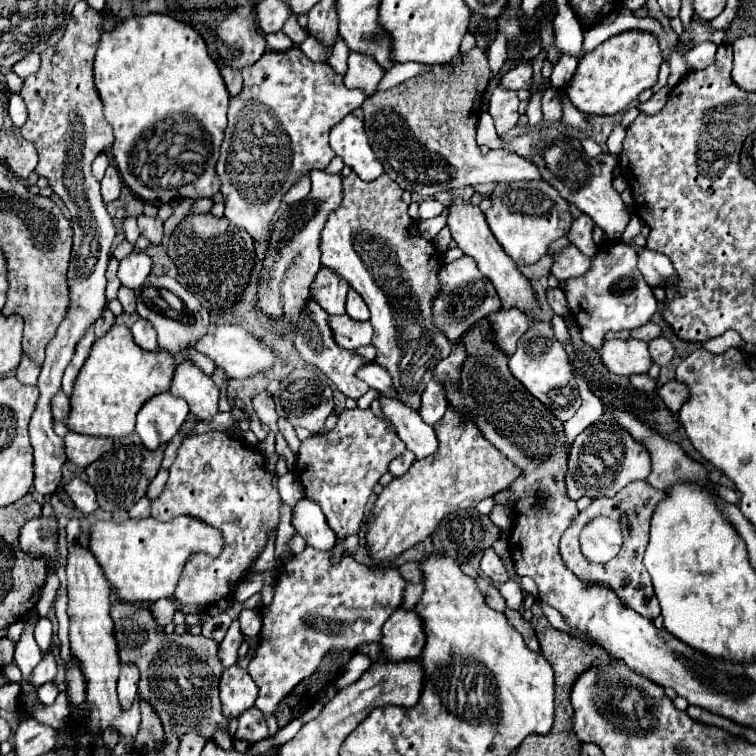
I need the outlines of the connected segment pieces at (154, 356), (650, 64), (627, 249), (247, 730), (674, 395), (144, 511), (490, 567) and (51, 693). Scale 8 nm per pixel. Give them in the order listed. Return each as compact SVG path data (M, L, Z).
M114 325L104 337L94 341L90 359L86 367L78 373L72 393L72 411L70 411L70 431L100 435L100 437L126 437L134 431L136 413L140 407L154 395L166 393L174 379L176 361L170 353L164 351L146 351L140 349L128 325Z
M624 31L584 55L566 91L580 111L590 115L616 115L628 109L642 91L656 85L662 63L664 57L656 35L648 31Z
M606 241L598 249L590 271L582 277L568 279L564 291L568 307L580 325L582 339L594 349L600 349L606 331L632 331L646 325L658 311L658 301L638 271L636 249L620 241Z
M250 707L238 717L238 729L236 729L236 739L242 739L246 743L256 743L268 737L268 723L266 717L256 709Z
M668 381L668 383L664 383L664 385L658 389L658 395L660 395L660 399L666 403L666 407L668 407L672 413L678 413L678 409L682 407L682 403L688 399L686 385L682 385L682 383L678 383L678 381Z
M142 497L142 499L130 509L130 517L132 517L132 519L150 517L150 499L148 499L148 497Z
M488 547L488 549L484 551L484 557L482 557L482 563L480 563L480 569L482 569L482 573L484 573L486 577L490 577L492 581L498 581L498 583L508 581L506 567L504 567L504 563L500 561L500 557L494 553L492 547Z
M46 683L46 685L38 687L38 697L40 697L46 705L52 705L54 699L56 699L56 695L58 695L58 687L56 687L54 683Z

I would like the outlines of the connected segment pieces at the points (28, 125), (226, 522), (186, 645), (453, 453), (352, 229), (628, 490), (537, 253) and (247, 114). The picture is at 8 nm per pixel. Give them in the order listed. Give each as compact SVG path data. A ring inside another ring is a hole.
M80 1L70 17L70 23L66 25L64 37L58 41L56 47L50 47L50 51L42 51L42 65L38 69L38 73L30 75L24 85L22 85L22 99L28 107L28 121L24 123L24 127L20 129L22 137L30 143L36 145L38 151L38 165L36 165L36 173L42 177L48 177L50 187L54 189L54 193L64 201L64 205L68 207L70 215L72 215L72 229L74 229L74 247L72 247L72 259L70 259L70 269L68 269L68 277L70 277L70 315L60 323L58 327L58 335L50 341L50 347L46 349L46 361L42 365L40 377L38 377L38 389L40 389L40 399L36 403L36 411L30 419L30 443L34 447L34 489L40 495L52 495L56 491L56 487L62 481L62 465L66 461L66 451L64 451L64 441L54 433L52 423L52 409L50 409L50 401L52 397L62 389L62 375L64 369L68 367L70 359L74 357L76 345L78 341L84 337L84 333L104 315L106 309L106 297L104 297L104 289L106 289L106 265L110 261L110 245L114 241L114 223L112 217L106 211L106 205L102 201L100 195L100 183L92 177L92 161L108 151L114 143L114 135L112 135L112 127L108 125L106 117L104 117L104 105L102 99L98 95L98 89L94 85L94 71L92 71L92 63L94 63L94 55L102 37L102 15L98 11L94 11L86 1Z
M224 431L190 435L178 449L164 491L152 501L154 519L168 521L178 515L192 515L218 527L224 535L222 557L194 557L186 563L174 593L180 603L212 605L222 597L230 597L252 559L264 549L270 529L280 521L278 507L282 501L272 487L272 473L266 471L264 455L254 451L258 449Z
M114 603L110 617L114 621L120 663L136 665L140 669L138 695L154 707L166 735L182 737L194 731L206 741L214 741L214 733L218 729L230 731L230 717L224 715L218 695L218 683L224 667L218 657L220 645L214 639L190 633L166 633L164 627L158 627L150 609L128 603Z
M452 407L442 421L434 425L434 431L440 443L438 451L432 457L416 461L406 475L394 477L378 495L366 535L368 551L378 563L382 559L394 559L402 551L424 541L446 515L470 509L484 497L494 497L522 473L482 437L478 427L474 427L474 421L466 421Z
M356 173L344 177L344 201L342 207L332 211L322 231L322 265L336 271L344 281L356 289L366 301L374 327L374 343L378 349L376 363L386 367L394 379L394 387L400 391L398 397L410 409L420 407L420 395L428 381L434 377L434 367L440 359L452 353L448 337L434 325L432 303L440 293L440 253L434 243L424 239L418 231L418 223L408 215L408 205L400 199L402 189L386 173L374 181L362 181Z
M634 481L630 485L626 485L622 491L618 491L614 497L600 497L594 499L592 505L584 511L580 511L578 519L564 531L562 539L560 539L560 551L562 551L562 559L566 563L566 567L570 567L570 571L574 571L574 575L578 575L580 579L586 579L586 583L602 583L614 591L618 591L618 597L622 597L622 601L632 607L634 611L638 611L640 615L654 619L660 615L660 605L658 599L654 595L654 587L652 587L652 579L650 573L646 571L642 557L648 545L648 533L650 533L650 519L654 515L654 509L660 501L666 499L664 491L658 491L656 487L652 487L648 481ZM594 517L610 517L614 521L620 523L622 527L622 535L624 535L624 543L620 553L608 561L608 563L590 563L582 551L580 551L580 531L584 525L588 525Z
M532 181L532 183L502 183L496 185L494 193L492 193L492 207L486 211L486 219L488 225L494 233L494 237L498 239L498 243L502 245L502 249L518 263L518 265L534 265L540 257L544 257L548 253L548 247L560 239L566 237L574 217L570 213L570 203L566 203L566 199L562 199L558 195L558 191L554 191L554 187L546 181Z
M298 47L288 51L266 51L260 61L242 69L244 89L230 99L228 127L220 149L218 175L222 181L220 193L224 195L224 217L240 229L246 229L250 237L262 245L268 245L268 235L274 213L278 211L284 193L314 169L326 169L334 159L334 151L328 145L328 131L344 119L350 111L358 109L366 95L362 91L348 89L344 75L336 73L330 63L310 61Z

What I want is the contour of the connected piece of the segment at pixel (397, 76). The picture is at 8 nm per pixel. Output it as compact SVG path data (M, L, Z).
M396 63L390 71L384 73L382 83L378 85L378 91L382 91L382 89L390 89L390 87L398 85L400 81L406 81L406 79L414 77L416 73L422 75L422 73L430 71L430 69L432 69L430 65L422 65L422 63Z

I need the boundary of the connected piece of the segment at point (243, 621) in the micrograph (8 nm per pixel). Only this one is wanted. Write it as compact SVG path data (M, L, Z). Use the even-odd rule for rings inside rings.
M244 609L240 612L240 630L248 637L256 637L262 626L259 612L255 609Z

